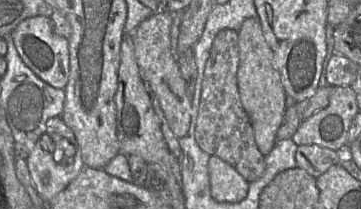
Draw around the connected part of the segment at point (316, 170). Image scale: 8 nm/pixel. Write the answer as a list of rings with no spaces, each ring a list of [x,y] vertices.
[[[315,144],[300,145],[295,160],[297,167],[304,169],[314,178],[319,177],[331,166],[342,161],[342,152],[337,152]]]

